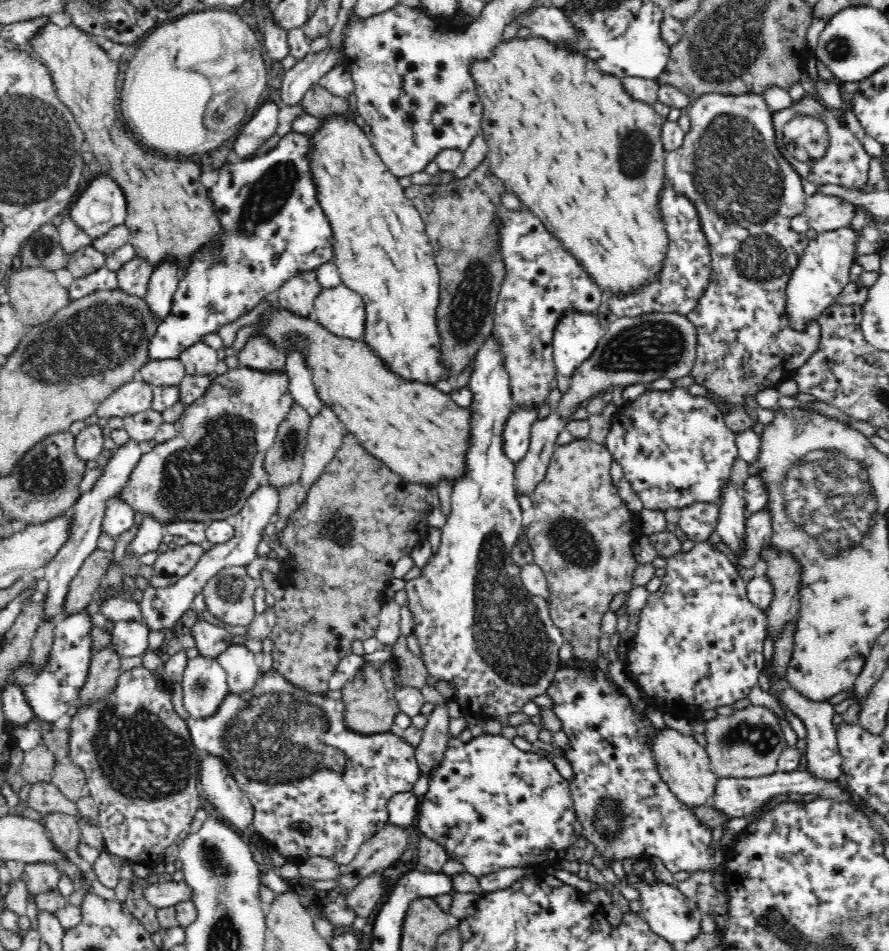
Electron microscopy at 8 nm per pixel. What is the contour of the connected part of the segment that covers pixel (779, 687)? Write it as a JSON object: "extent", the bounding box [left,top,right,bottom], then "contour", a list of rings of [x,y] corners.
{"extent":[770,662,842,780],"contour":[[[770,662],[770,682],[772,684],[773,690],[776,691],[781,702],[783,702],[796,716],[800,717],[807,729],[807,748],[806,748],[806,760],[807,760],[807,770],[812,771],[814,775],[822,777],[828,780],[837,780],[841,778],[842,772],[842,755],[840,754],[839,744],[837,743],[837,736],[835,735],[834,724],[832,723],[832,714],[834,714],[834,705],[826,700],[810,700],[809,698],[803,697],[798,694],[793,688],[790,688],[789,683],[786,680],[781,680],[777,676],[771,676],[771,662]]]}

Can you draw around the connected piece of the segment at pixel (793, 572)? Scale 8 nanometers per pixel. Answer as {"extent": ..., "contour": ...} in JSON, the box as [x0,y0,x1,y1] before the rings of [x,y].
{"extent":[760,546,800,641],"contour":[[[766,546],[760,558],[767,562],[767,576],[773,588],[772,602],[765,610],[766,632],[776,641],[785,628],[797,619],[800,606],[798,592],[799,564],[789,554],[779,554]]]}

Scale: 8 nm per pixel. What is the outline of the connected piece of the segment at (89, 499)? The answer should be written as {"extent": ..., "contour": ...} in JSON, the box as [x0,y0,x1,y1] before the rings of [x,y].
{"extent":[44,438,142,618],"contour":[[[129,438],[124,444],[116,446],[112,450],[112,456],[110,456],[108,464],[104,466],[104,472],[100,474],[100,478],[90,490],[81,493],[77,501],[71,506],[72,517],[69,524],[69,537],[64,541],[56,556],[45,566],[44,578],[49,582],[49,591],[44,602],[44,617],[61,618],[64,597],[69,591],[70,581],[78,574],[86,558],[94,550],[97,550],[97,540],[102,532],[102,520],[104,520],[106,503],[112,497],[118,496],[124,490],[124,486],[128,486],[128,480],[142,456],[139,442],[132,438]]]}

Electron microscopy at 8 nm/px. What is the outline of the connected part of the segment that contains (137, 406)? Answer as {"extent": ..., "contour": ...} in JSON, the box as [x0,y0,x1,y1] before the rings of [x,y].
{"extent":[95,382,153,418],"contour":[[[130,382],[114,391],[95,412],[98,418],[109,416],[122,417],[151,410],[153,404],[153,388],[146,382]]]}

